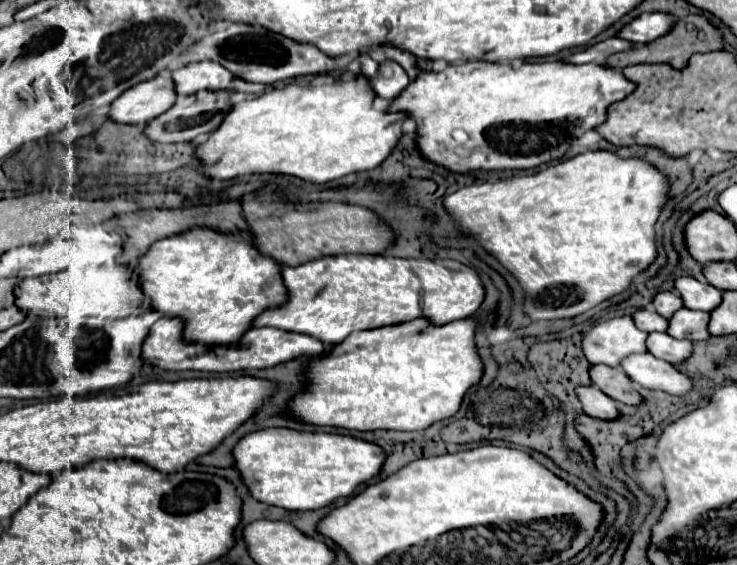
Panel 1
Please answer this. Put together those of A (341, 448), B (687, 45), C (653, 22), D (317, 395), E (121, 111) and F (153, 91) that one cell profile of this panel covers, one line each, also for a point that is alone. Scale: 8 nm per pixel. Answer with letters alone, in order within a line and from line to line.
A
B
C
D
E F

